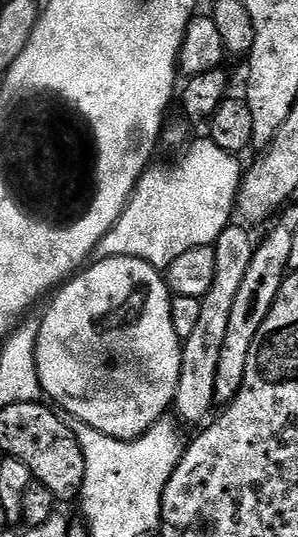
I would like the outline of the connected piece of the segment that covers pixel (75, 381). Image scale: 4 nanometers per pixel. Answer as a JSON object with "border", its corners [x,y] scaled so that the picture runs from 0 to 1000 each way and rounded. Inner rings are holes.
{"border":[[[346,479],[215,525],[164,564],[151,592],[131,598],[117,689],[161,745],[389,821],[477,814],[564,762],[570,767],[607,696],[614,633],[577,600],[581,553],[544,503],[450,479]]]}

